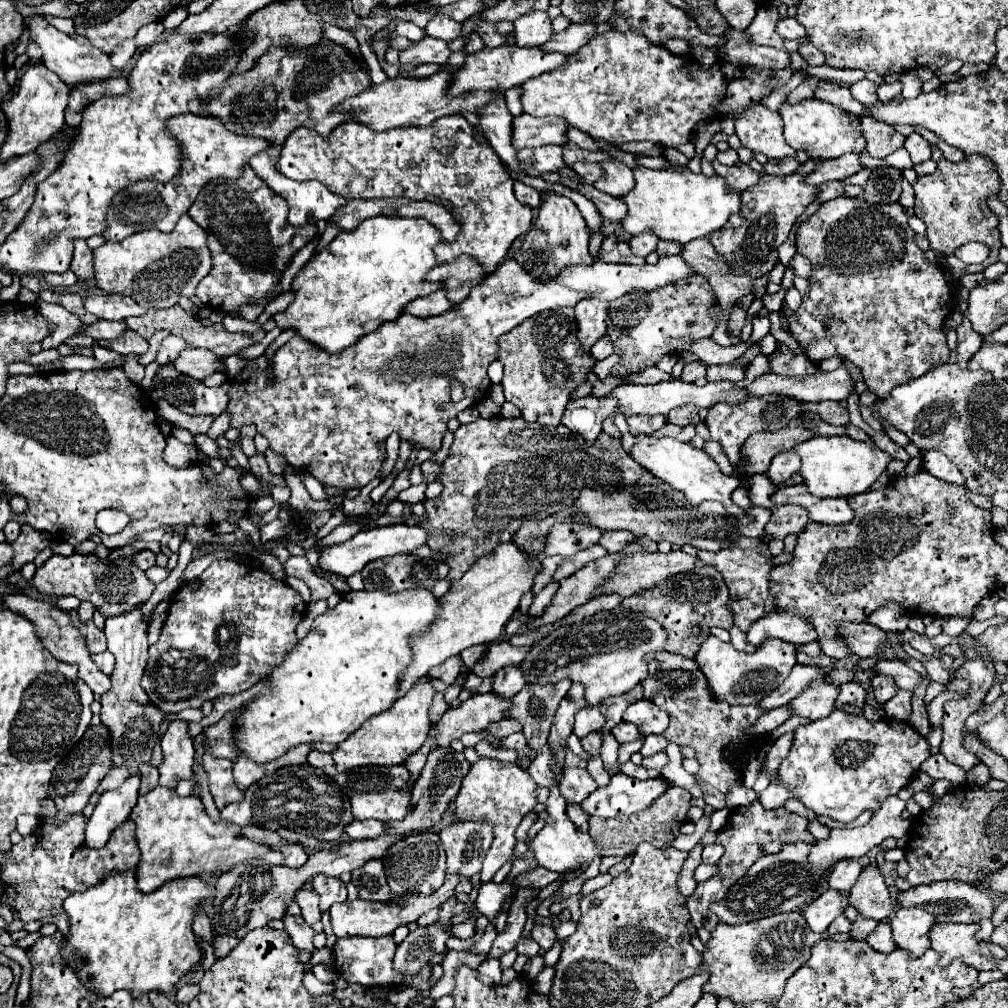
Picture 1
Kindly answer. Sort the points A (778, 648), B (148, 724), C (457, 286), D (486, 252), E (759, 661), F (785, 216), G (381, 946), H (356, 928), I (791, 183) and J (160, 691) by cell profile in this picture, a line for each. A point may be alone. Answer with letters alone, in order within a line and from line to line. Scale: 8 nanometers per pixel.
A E
B
C
D
F I
G
H
J

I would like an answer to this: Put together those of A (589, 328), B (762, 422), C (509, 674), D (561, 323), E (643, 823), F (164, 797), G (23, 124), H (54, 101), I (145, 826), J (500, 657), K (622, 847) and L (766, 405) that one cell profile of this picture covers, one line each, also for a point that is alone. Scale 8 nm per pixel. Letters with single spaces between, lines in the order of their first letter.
A
B L
C
D
E K
F I
G H
J

